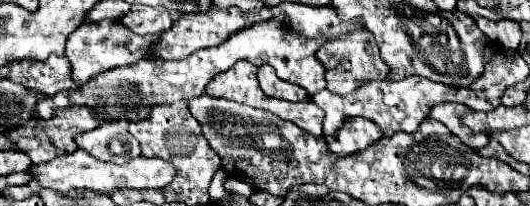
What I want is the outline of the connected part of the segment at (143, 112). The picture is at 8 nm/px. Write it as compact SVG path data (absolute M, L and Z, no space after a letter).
M271 19L265 23L245 27L233 33L231 39L227 39L219 47L199 49L185 59L177 61L141 59L139 63L127 67L115 67L87 81L83 87L77 87L75 91L65 91L65 95L71 99L71 105L89 107L97 119L137 123L151 115L153 105L201 97L205 93L207 83L217 73L231 69L239 59L249 59L257 67L261 67L263 63L271 63L279 79L301 85L303 89L307 89L309 95L315 95L325 89L325 71L315 57L323 41L325 39L307 39L301 35L291 35L291 31L285 29L283 19Z

